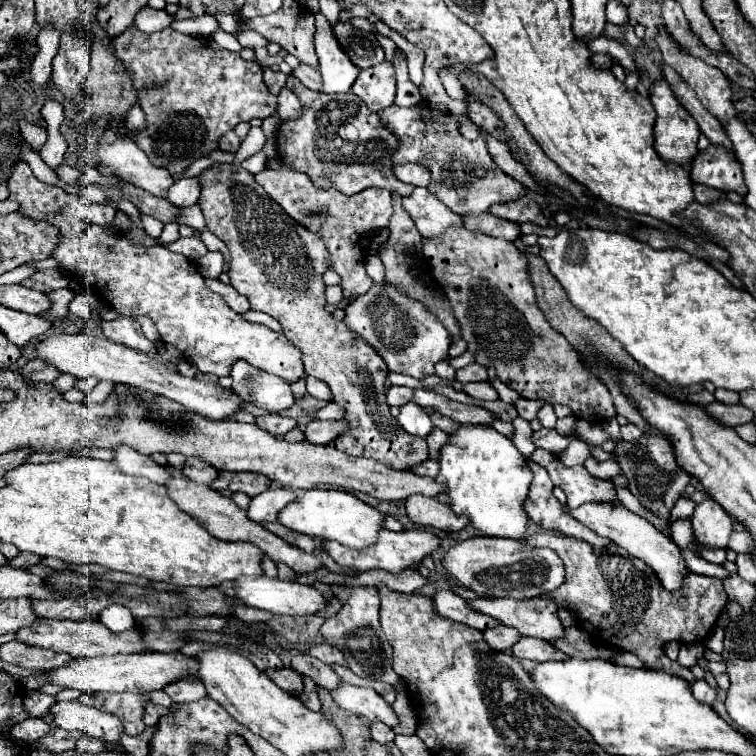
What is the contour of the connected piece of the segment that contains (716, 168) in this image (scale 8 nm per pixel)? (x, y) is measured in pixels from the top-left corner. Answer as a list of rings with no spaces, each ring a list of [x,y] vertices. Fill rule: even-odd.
[[[710,144],[706,150],[698,152],[692,162],[690,176],[694,182],[716,188],[720,192],[746,194],[746,184],[742,178],[740,164],[732,150]]]

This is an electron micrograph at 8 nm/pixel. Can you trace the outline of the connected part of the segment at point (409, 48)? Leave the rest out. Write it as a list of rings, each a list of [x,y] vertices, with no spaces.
[[[376,22],[376,30],[378,30],[382,36],[394,40],[394,44],[396,44],[404,54],[406,54],[406,58],[408,58],[408,72],[410,72],[410,80],[412,80],[416,86],[420,86],[420,84],[422,84],[424,52],[422,52],[420,48],[416,48],[414,44],[410,44],[410,42],[408,42],[400,32],[392,30],[392,28],[386,26],[384,22]]]

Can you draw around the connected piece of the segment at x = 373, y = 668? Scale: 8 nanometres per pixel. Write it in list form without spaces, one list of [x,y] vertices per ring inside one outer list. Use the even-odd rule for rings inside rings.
[[[346,584],[330,586],[332,592],[342,600],[342,608],[336,616],[324,622],[324,626],[320,628],[322,636],[328,644],[344,652],[346,662],[354,674],[358,674],[360,678],[374,678],[396,686],[400,680],[398,674],[392,670],[392,648],[378,622],[378,590],[374,586],[344,586]]]

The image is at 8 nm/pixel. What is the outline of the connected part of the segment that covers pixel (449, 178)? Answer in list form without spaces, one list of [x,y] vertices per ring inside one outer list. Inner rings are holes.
[[[392,104],[378,112],[382,118],[382,126],[386,126],[390,132],[394,132],[400,140],[398,150],[392,154],[392,164],[404,164],[404,162],[426,162],[426,166],[432,172],[432,182],[428,190],[438,196],[452,212],[464,216],[464,214],[482,214],[492,204],[504,204],[516,198],[522,198],[526,194],[526,188],[514,180],[512,176],[504,174],[492,156],[488,154],[486,140],[478,136],[476,140],[466,140],[458,130],[458,120],[452,120],[450,114],[446,114],[442,120],[436,120],[426,104],[416,104],[410,108],[400,108],[398,104]]]

